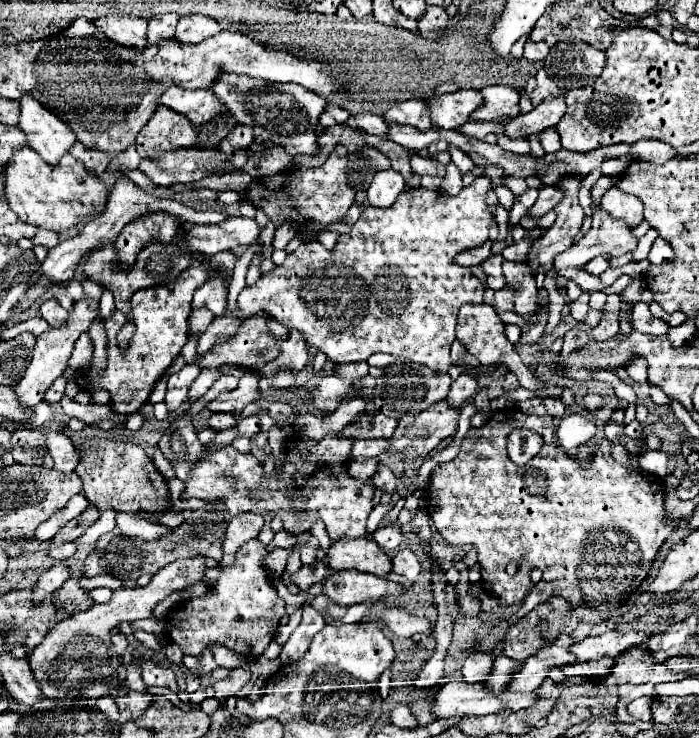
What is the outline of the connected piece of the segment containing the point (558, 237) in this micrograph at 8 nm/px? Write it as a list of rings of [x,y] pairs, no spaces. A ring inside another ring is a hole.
[[[564,175],[560,179],[558,189],[562,191],[562,201],[554,209],[556,221],[552,227],[546,229],[544,237],[532,243],[528,253],[528,263],[534,271],[538,269],[538,265],[542,265],[544,271],[550,271],[554,257],[574,243],[574,237],[584,221],[584,211],[578,203],[578,191],[582,181],[584,177],[580,175]]]

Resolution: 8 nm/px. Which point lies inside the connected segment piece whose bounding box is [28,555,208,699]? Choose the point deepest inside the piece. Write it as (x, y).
(62, 663)

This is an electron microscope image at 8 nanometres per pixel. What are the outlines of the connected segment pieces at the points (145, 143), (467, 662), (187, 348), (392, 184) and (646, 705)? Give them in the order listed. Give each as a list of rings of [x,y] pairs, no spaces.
[[[158,105],[154,117],[138,133],[136,149],[140,157],[156,157],[158,151],[164,149],[192,147],[196,139],[196,131],[184,115],[178,115],[176,111]]]
[[[470,653],[466,659],[464,659],[464,665],[462,665],[462,675],[468,683],[478,683],[482,681],[490,669],[492,669],[492,655],[490,653]]]
[[[192,334],[188,342],[182,348],[181,354],[184,356],[187,364],[193,363],[196,358],[198,340],[199,334]]]
[[[378,171],[368,187],[368,201],[374,207],[390,207],[404,189],[404,177],[394,171]]]
[[[640,697],[640,699],[634,699],[630,705],[628,705],[628,713],[634,717],[634,719],[640,719],[640,721],[650,721],[650,703],[652,703],[652,697]]]

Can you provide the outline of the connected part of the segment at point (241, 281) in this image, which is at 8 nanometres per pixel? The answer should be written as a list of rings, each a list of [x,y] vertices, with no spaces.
[[[251,245],[247,248],[246,252],[238,258],[238,261],[236,261],[232,280],[228,289],[228,305],[225,309],[226,313],[231,312],[236,308],[238,295],[246,286],[246,273],[249,268],[249,263],[254,256],[255,249],[258,247],[258,245]]]

